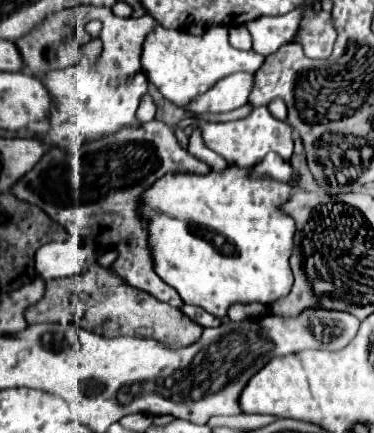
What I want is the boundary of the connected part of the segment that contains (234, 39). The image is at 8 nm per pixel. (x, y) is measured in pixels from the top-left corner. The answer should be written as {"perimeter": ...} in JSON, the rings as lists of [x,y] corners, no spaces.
{"perimeter":[[[245,26],[229,28],[229,42],[239,50],[251,50],[251,34],[245,30]]]}

